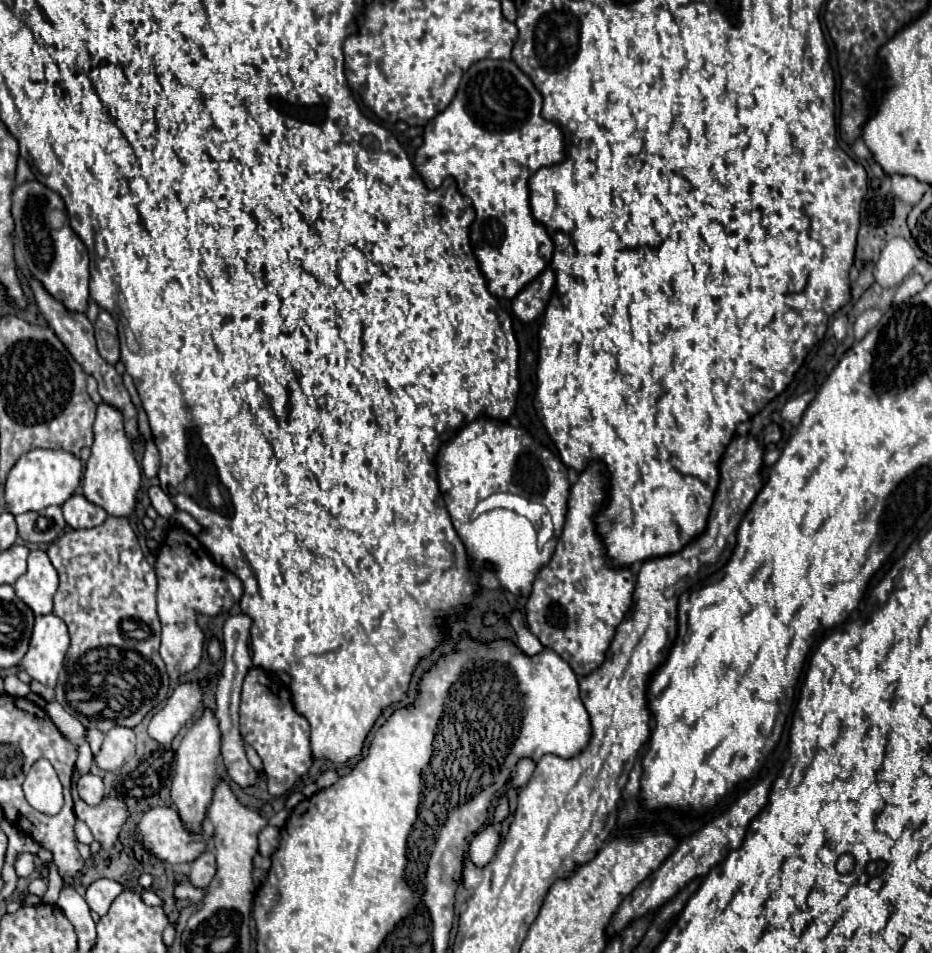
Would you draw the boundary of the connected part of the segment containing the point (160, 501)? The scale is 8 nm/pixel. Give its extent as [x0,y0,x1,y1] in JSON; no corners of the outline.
[148,486,176,518]

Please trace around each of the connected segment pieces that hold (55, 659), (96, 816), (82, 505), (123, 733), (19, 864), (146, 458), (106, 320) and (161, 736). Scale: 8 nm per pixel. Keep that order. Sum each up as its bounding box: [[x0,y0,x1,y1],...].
[[20,614,70,688],[74,798,128,848],[62,494,108,528],[94,728,136,772],[16,854,34,878],[142,439,160,478],[94,310,120,364],[150,684,202,744]]

